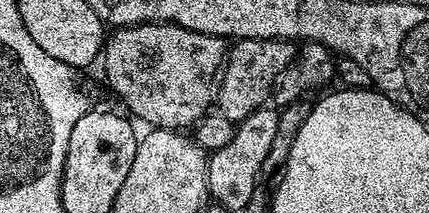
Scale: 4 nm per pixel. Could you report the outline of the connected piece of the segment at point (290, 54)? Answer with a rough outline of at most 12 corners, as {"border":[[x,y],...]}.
{"border":[[241,39],[228,50],[216,108],[240,123],[295,61],[292,40]]}

